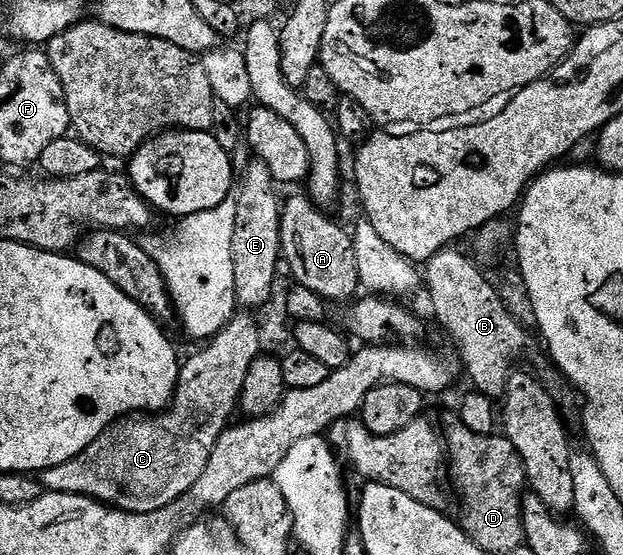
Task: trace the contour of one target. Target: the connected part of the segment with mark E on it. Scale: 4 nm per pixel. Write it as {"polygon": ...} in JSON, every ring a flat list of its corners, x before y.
{"polygon":[[253,160,244,167,239,181,235,186,235,232,231,232,231,260,235,264,235,296,238,307,253,312,261,308,271,296,272,282,277,279,283,259,281,256,281,208,282,199,277,199,278,187,273,180,273,174,261,163]]}

